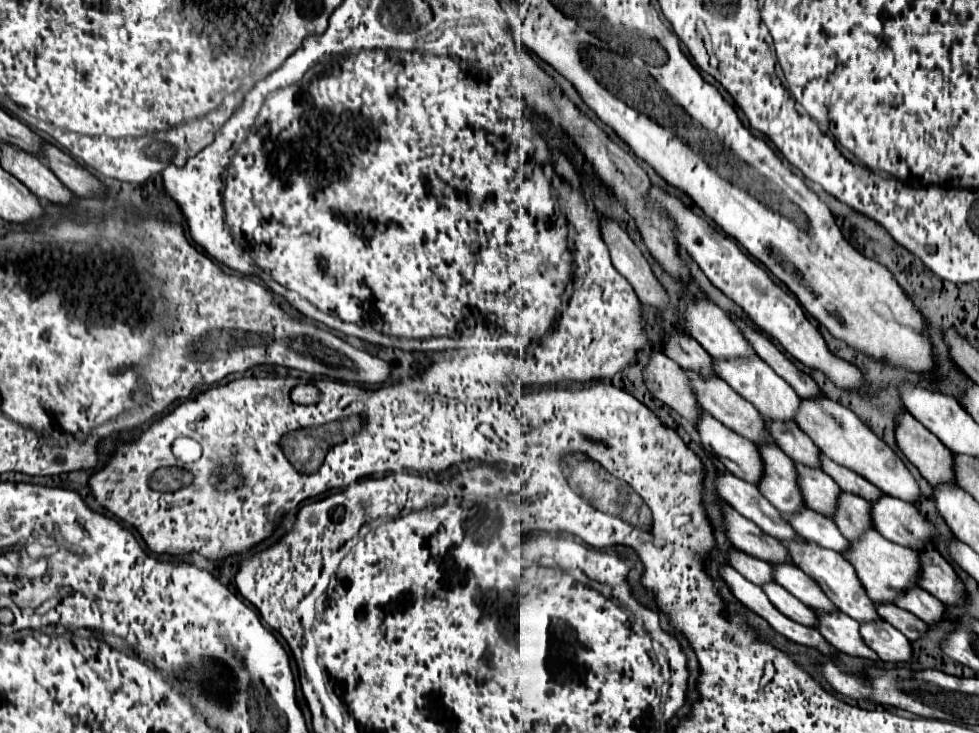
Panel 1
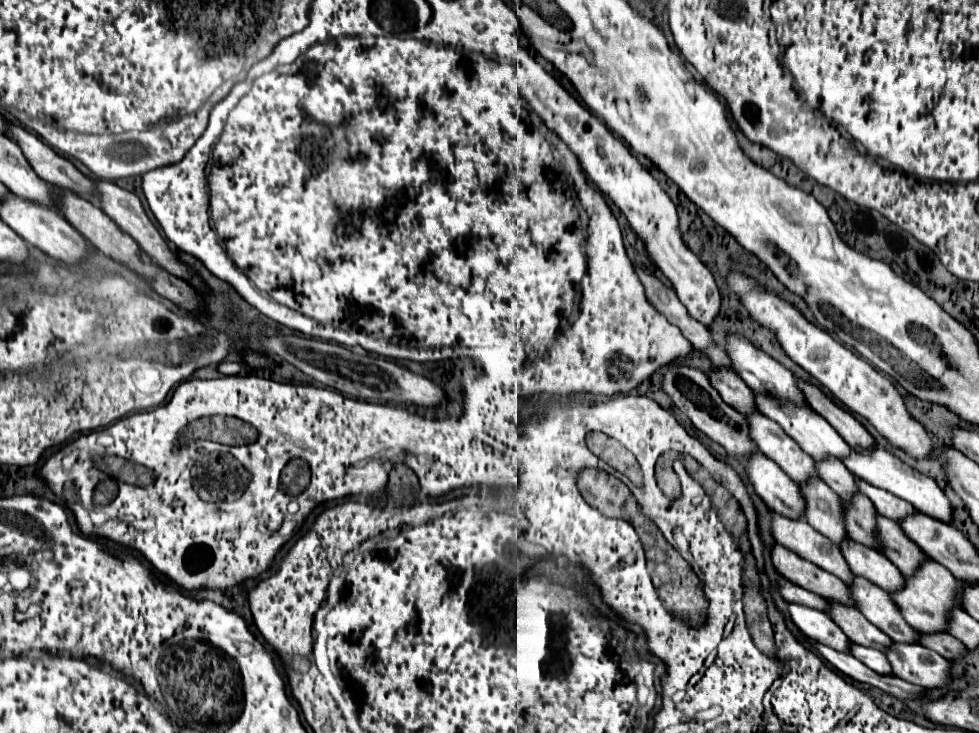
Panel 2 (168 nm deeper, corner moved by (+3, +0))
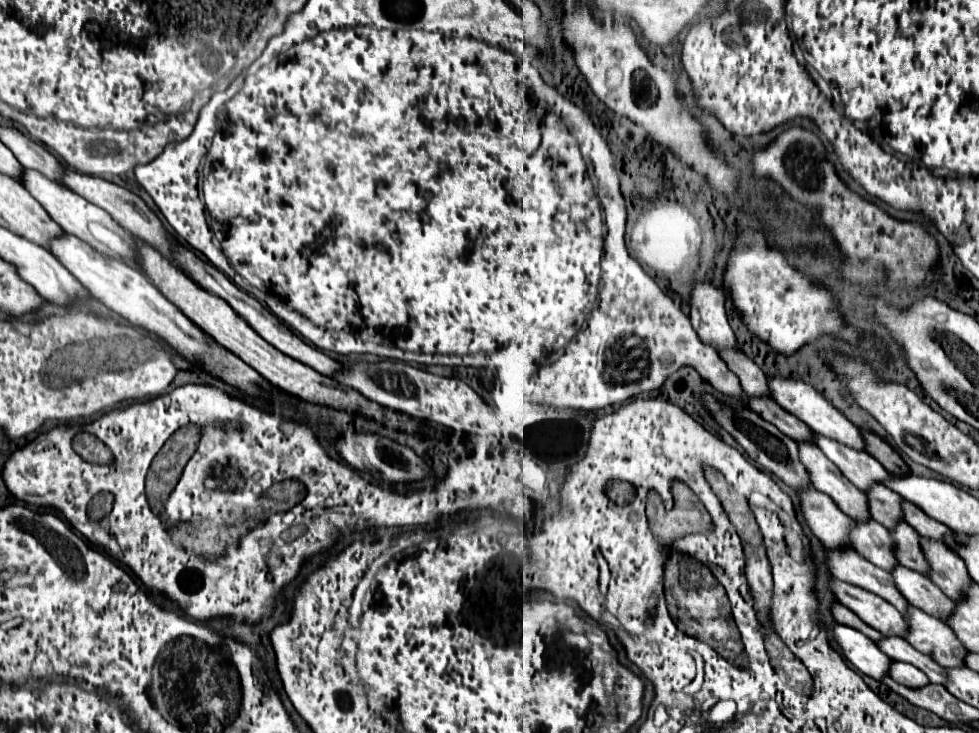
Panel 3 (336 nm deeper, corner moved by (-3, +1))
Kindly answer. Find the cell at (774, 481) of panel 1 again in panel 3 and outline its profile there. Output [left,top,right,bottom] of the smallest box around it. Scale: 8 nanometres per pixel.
[850,518,896,570]

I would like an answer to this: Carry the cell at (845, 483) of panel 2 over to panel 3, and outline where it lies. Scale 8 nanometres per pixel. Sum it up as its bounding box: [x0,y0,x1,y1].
[866,484,902,528]

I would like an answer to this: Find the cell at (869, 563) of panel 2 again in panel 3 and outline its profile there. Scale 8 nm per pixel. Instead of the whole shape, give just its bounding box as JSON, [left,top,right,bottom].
[890,564,950,618]

